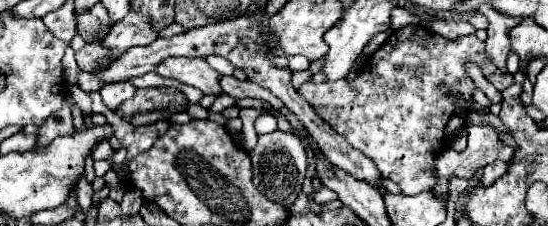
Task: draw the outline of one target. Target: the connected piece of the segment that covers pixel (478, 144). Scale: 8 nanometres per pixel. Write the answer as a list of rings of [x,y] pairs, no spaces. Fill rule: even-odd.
[[[469,126],[467,128],[469,146],[465,152],[455,152],[453,148],[443,150],[437,158],[439,182],[435,186],[435,196],[449,202],[449,178],[471,178],[481,166],[491,164],[501,158],[509,162],[513,158],[515,144],[503,144],[501,134],[493,126]]]

